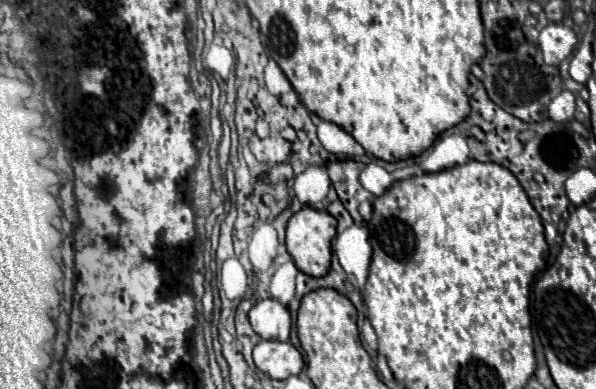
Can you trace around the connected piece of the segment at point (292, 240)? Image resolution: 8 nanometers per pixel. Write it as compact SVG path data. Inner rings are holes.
M304 207L292 215L286 227L286 247L296 267L312 277L322 277L330 269L332 259L332 239L336 235L336 219L324 211L316 211L312 207Z

